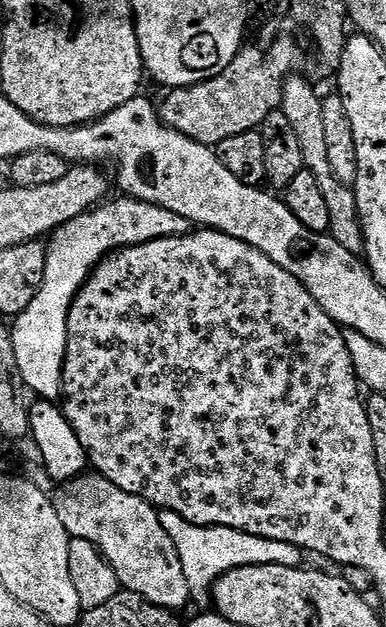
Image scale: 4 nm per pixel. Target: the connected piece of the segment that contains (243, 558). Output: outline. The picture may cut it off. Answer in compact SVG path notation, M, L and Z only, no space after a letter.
M161 510L159 512L162 527L174 542L182 561L182 571L186 575L186 583L192 592L195 604L209 604L210 594L216 580L226 571L246 567L247 565L285 565L297 567L301 564L301 550L290 543L282 543L274 539L262 539L258 535L246 535L242 531L234 531L230 527L206 527L190 523L177 512Z

